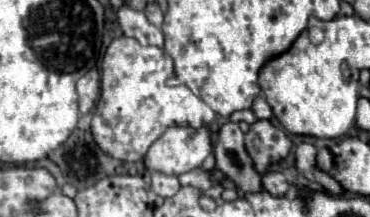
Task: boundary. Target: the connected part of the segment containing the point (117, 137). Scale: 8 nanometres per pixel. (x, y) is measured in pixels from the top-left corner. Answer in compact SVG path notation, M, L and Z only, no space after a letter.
M117 37L111 41L111 45L105 51L103 63L101 63L101 103L97 105L93 119L91 119L91 133L95 143L113 159L119 161L141 161L151 147L153 141L157 141L169 127L205 127L211 125L215 119L215 111L205 105L199 97L191 93L185 85L167 85L167 79L173 75L173 59L159 47L143 47L135 39L129 37Z

